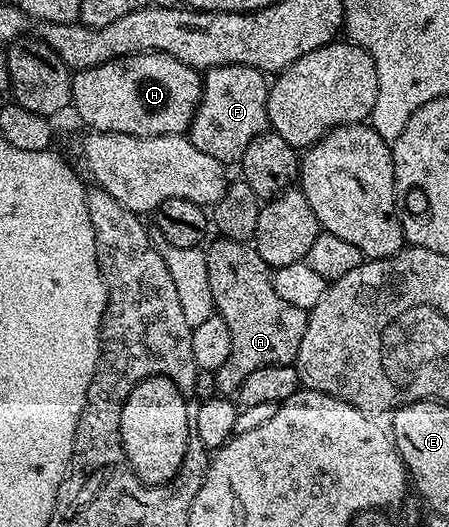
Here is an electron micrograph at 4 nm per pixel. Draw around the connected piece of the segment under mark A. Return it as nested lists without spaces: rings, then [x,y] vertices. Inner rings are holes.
[[[215,238],[209,244],[205,248],[209,290],[213,294],[215,312],[225,318],[225,326],[229,326],[229,334],[233,334],[233,350],[229,350],[229,359],[214,372],[215,390],[218,395],[231,398],[253,370],[294,361],[301,338],[305,338],[307,312],[297,306],[289,306],[289,302],[277,295],[271,281],[272,269],[267,267],[259,251],[250,243]]]

